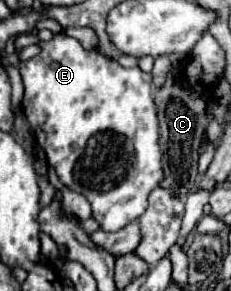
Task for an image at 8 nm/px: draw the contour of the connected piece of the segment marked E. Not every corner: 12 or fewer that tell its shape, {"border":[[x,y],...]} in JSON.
{"border":[[57,33],[19,63],[49,165],[103,231],[165,179],[151,73]]}

